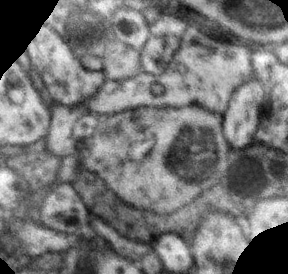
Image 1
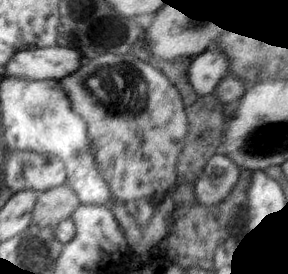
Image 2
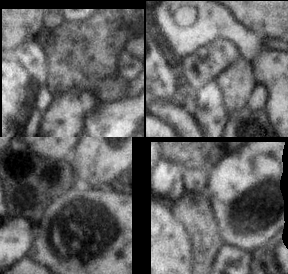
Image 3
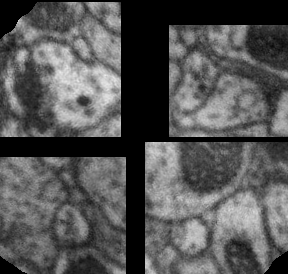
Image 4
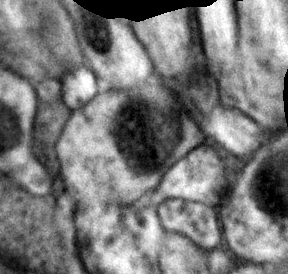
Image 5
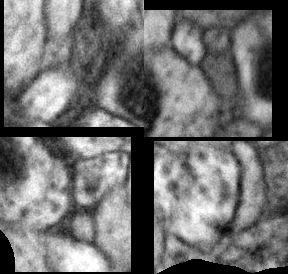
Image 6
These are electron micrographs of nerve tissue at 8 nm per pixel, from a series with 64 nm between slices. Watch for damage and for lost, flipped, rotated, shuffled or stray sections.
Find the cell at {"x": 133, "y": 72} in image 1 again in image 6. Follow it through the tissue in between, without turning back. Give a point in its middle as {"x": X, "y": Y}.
{"x": 119, "y": 235}

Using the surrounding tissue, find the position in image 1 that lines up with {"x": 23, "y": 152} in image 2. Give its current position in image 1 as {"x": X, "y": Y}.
{"x": 174, "y": 43}

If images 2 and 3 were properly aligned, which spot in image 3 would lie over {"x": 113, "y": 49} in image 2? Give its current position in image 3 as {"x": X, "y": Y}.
{"x": 60, "y": 190}

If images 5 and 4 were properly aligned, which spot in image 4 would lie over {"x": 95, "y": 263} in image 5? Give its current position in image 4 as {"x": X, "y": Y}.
{"x": 42, "y": 97}

